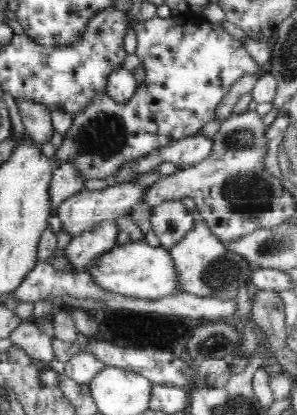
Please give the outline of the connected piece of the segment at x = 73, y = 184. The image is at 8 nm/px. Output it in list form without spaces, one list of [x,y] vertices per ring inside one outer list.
[[[55,165],[49,189],[53,208],[58,209],[62,202],[66,201],[70,196],[85,190],[85,181],[86,179],[78,173],[76,165]]]

